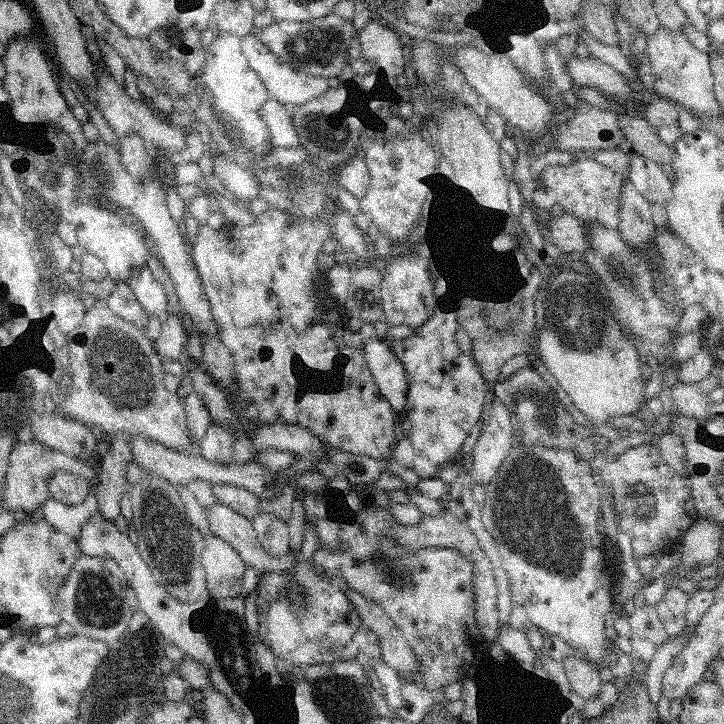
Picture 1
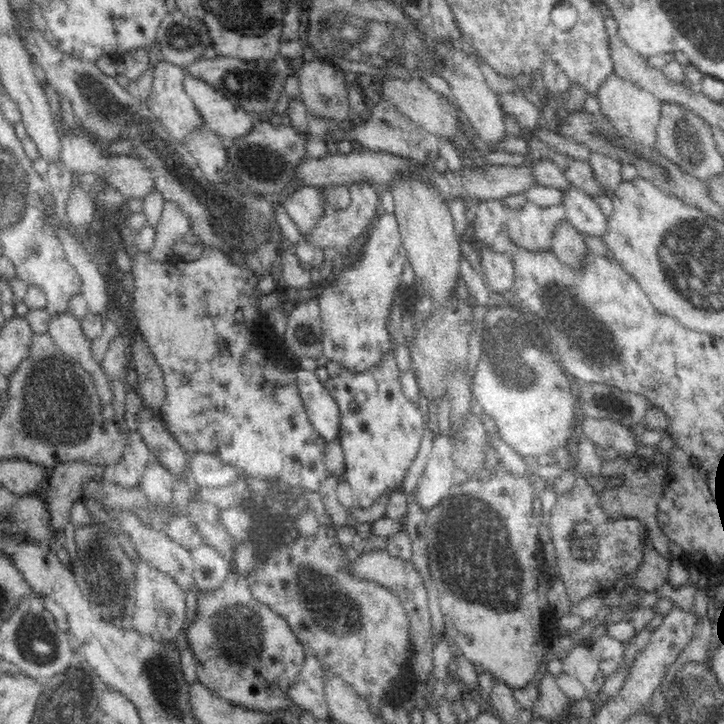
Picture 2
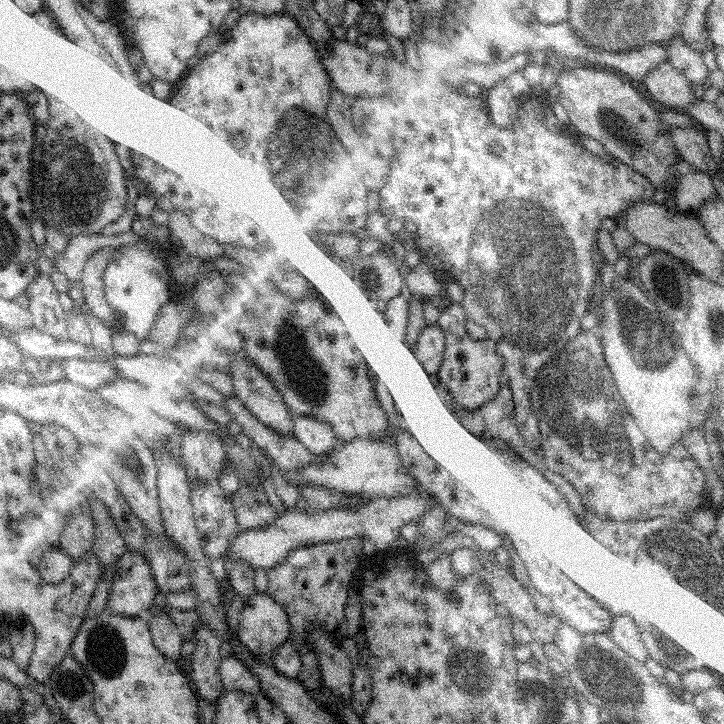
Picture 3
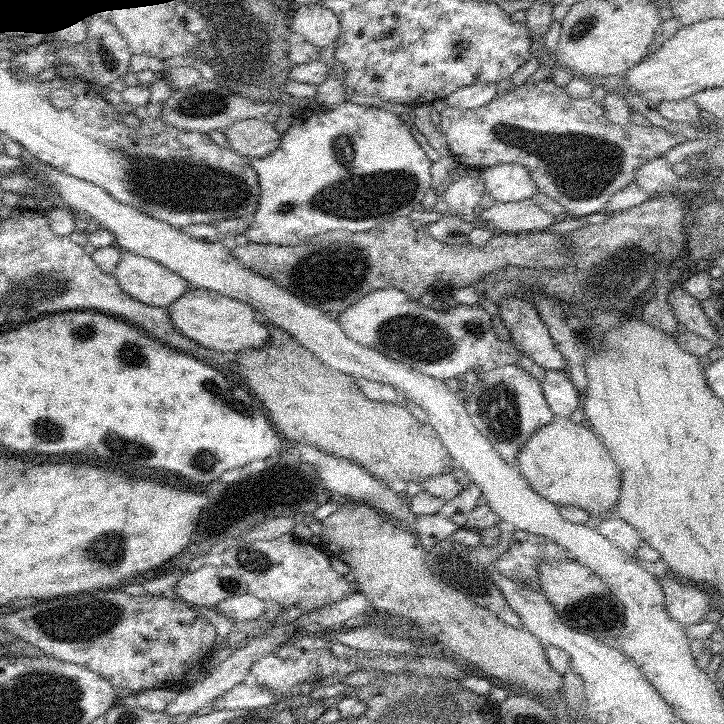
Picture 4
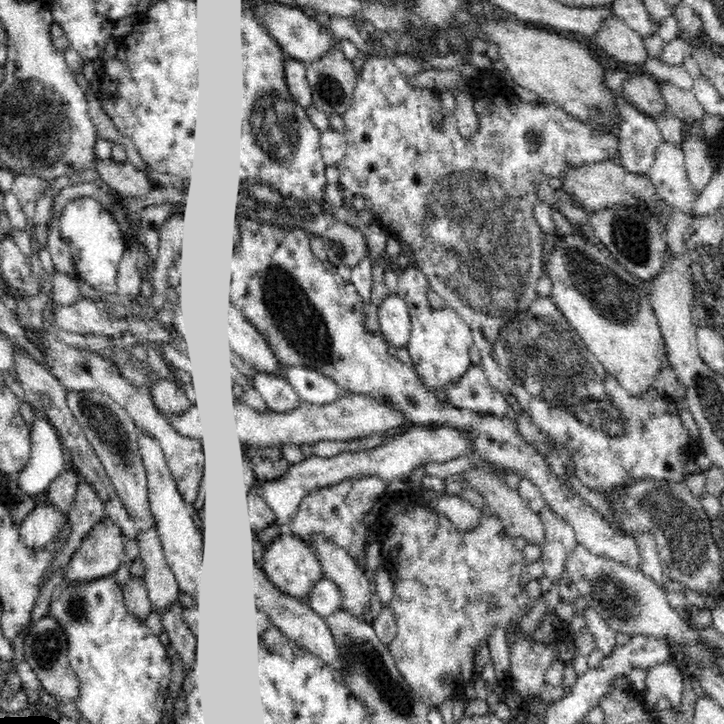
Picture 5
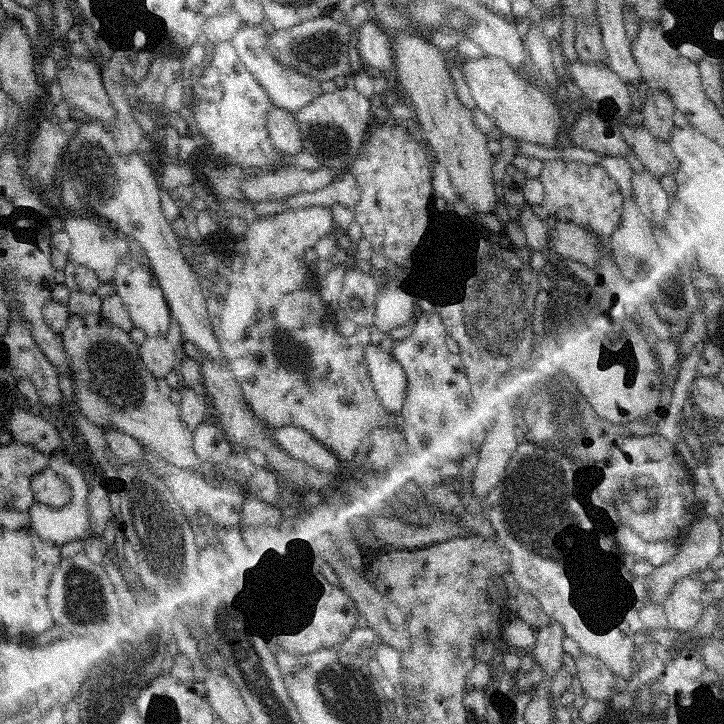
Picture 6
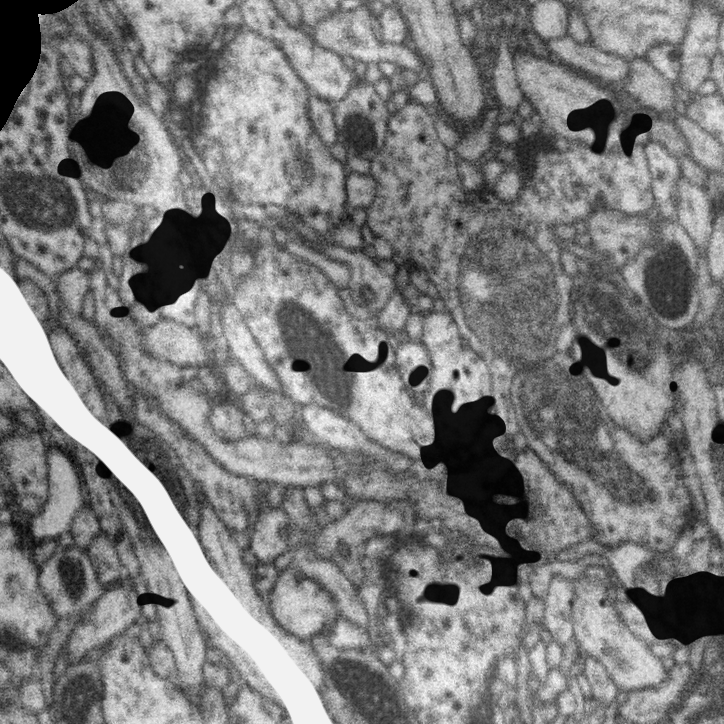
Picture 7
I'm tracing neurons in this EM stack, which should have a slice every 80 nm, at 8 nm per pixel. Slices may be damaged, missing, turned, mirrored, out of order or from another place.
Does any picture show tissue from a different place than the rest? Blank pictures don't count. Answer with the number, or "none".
4

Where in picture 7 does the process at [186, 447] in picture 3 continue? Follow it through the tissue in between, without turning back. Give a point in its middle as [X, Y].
[228, 421]

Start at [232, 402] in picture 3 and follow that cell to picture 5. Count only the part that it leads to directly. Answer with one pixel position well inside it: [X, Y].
[280, 396]

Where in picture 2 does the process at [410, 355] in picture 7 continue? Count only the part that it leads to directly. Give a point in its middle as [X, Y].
[321, 410]

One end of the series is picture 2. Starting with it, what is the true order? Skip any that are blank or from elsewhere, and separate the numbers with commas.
2, 1, 6, 7, 5, 3

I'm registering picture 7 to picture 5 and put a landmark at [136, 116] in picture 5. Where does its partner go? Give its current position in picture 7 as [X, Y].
[211, 146]

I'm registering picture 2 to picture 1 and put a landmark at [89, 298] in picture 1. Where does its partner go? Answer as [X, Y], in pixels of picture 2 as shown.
[30, 329]

